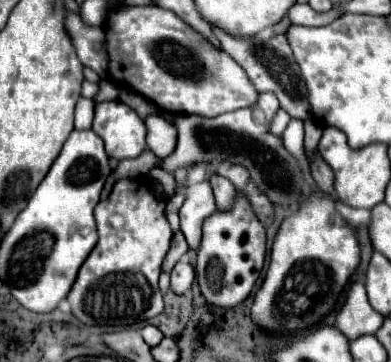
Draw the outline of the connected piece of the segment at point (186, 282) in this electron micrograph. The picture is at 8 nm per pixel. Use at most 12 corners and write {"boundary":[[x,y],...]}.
{"boundary":[[180,261],[172,269],[172,291],[188,293],[194,267]]}

